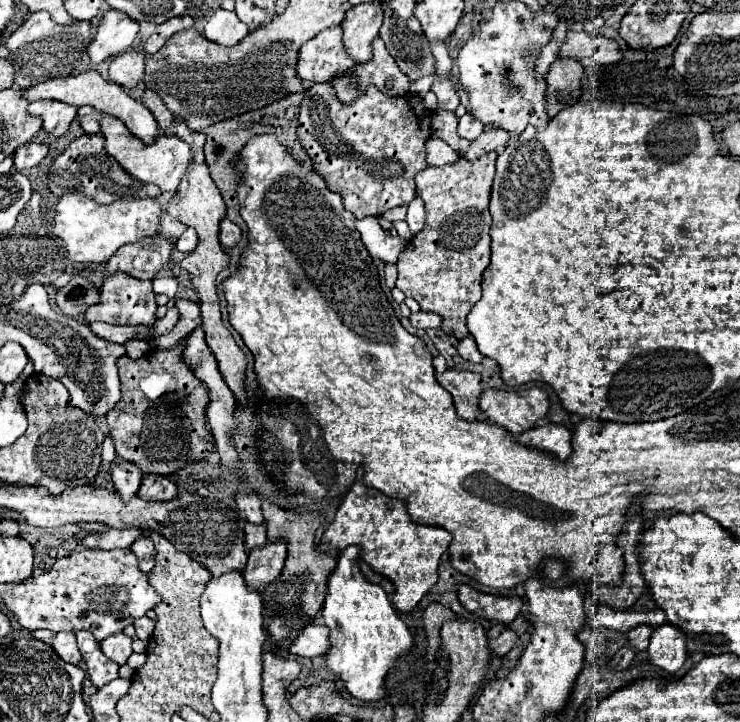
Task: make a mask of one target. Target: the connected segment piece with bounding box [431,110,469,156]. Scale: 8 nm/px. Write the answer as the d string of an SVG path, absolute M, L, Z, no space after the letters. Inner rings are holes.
M437 110L435 112L435 120L431 122L435 126L435 134L445 140L457 154L463 156L463 152L467 152L469 148L469 142L459 138L457 134L457 116L453 112L447 112L447 110Z

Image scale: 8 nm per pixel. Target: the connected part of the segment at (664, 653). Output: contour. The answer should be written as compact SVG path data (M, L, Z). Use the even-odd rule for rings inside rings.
M671 624L655 628L647 648L651 664L659 666L669 674L675 674L687 658L685 642L687 642L687 636L683 636L679 628L671 628Z

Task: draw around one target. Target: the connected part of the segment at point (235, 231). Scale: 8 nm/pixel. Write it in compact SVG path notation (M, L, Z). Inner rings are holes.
M223 218L221 224L219 224L219 240L221 240L221 246L225 248L231 248L237 244L237 240L241 238L241 230L237 224L233 224L229 218Z

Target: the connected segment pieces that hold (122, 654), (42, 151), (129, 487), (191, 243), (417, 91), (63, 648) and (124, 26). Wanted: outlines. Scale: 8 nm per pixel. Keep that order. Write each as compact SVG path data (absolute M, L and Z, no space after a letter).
M119 632L119 634L115 634L115 636L109 636L107 640L103 640L101 642L101 652L109 658L109 660L113 660L113 662L117 662L119 666L123 666L123 664L127 664L127 658L131 656L131 638L129 636L125 636L123 632Z
M37 142L25 144L25 146L15 150L13 166L15 166L17 172L21 172L25 168L33 168L33 166L37 166L47 156L47 152L49 152L47 144L37 144Z
M115 464L113 476L111 476L113 488L123 502L129 502L137 494L141 478L143 478L143 472L139 472L139 468L131 468L131 464Z
M187 228L187 230L179 236L175 248L177 248L179 252L183 252L183 254L193 252L193 250L195 250L195 232L191 232L191 228Z
M435 74L435 76L421 78L419 82L413 82L413 84L411 84L411 94L415 94L415 96L421 96L421 98L423 98L423 96L429 92L431 84L435 82L435 78L437 78L437 74Z
M59 632L59 634L55 634L51 646L55 648L55 652L59 654L61 660L65 660L69 664L79 664L81 662L79 648L77 648L73 632Z
M107 10L99 22L95 40L89 44L87 54L93 64L101 64L105 58L117 56L131 48L137 38L139 22L119 10Z

